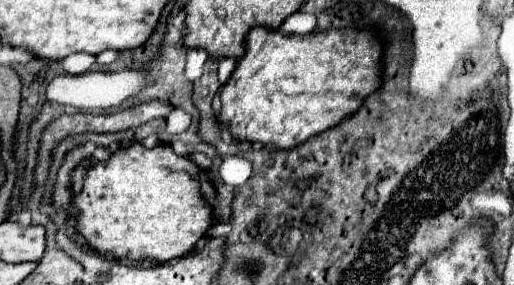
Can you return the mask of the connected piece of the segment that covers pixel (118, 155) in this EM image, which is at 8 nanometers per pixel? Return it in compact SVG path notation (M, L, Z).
M133 143L127 149L119 149L107 161L97 161L85 173L81 193L73 197L73 205L79 211L75 217L75 229L95 251L113 253L117 259L163 263L171 257L183 257L183 253L189 253L213 225L211 207L205 203L199 191L197 169L199 167L191 159L175 155L169 145L147 149L141 143Z

